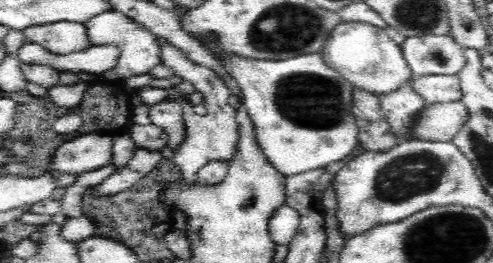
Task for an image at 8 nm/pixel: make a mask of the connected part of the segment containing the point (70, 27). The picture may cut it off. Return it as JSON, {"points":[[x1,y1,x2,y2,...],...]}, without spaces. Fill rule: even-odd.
{"points":[[54,22,51,24,38,24,28,26,22,30,24,43,38,44,53,54,67,56,68,54,84,53,97,46,90,37,90,31,84,23,80,22]]}

